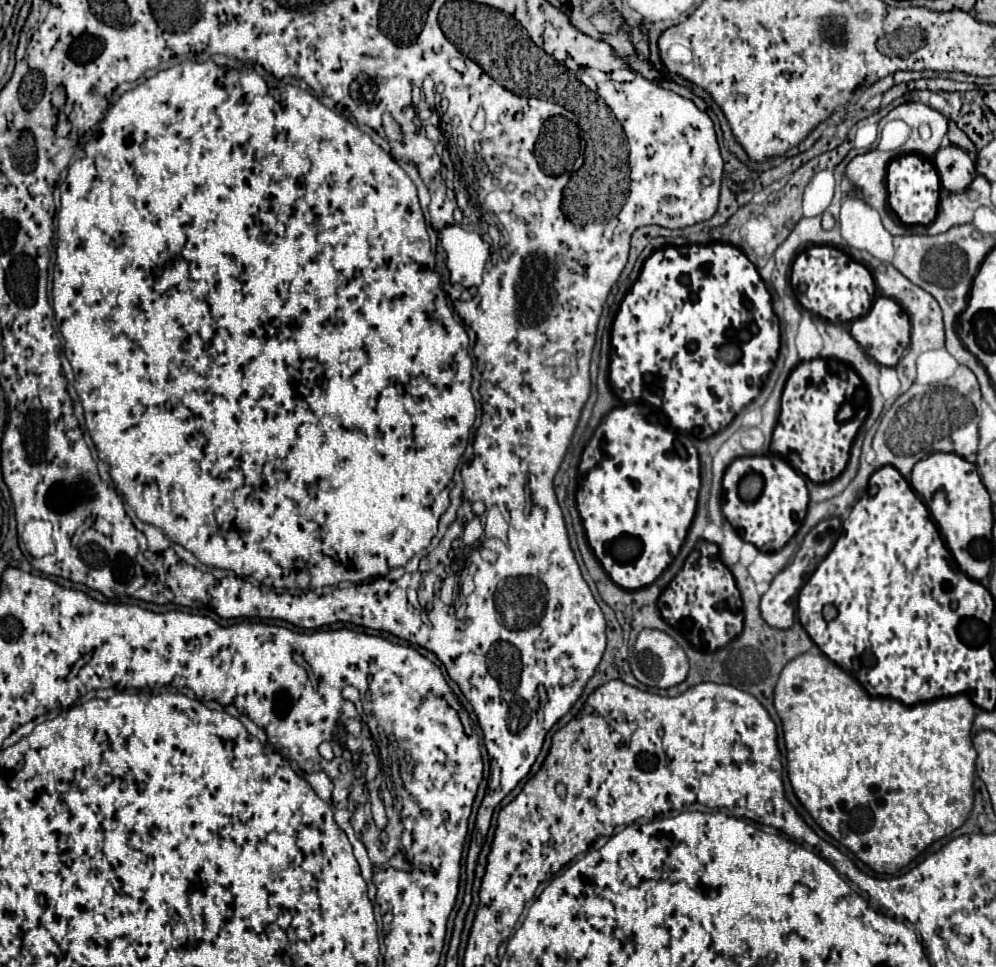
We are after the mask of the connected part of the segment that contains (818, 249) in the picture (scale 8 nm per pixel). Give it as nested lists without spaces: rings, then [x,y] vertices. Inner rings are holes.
[[[828,245],[808,247],[796,257],[790,273],[790,287],[804,309],[820,319],[840,325],[866,315],[876,293],[870,271],[862,263],[856,263],[848,253]]]

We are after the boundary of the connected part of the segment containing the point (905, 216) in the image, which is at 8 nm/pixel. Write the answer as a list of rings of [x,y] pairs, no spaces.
[[[914,153],[896,157],[888,167],[886,187],[888,187],[888,203],[904,225],[930,225],[934,221],[938,211],[940,179],[928,157]]]

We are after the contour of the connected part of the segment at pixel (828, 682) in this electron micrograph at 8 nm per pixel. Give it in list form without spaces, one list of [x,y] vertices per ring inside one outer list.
[[[814,646],[812,651],[798,655],[796,659],[792,659],[782,669],[780,679],[776,683],[776,689],[774,689],[774,707],[776,707],[778,715],[780,715],[782,729],[784,729],[786,759],[788,759],[788,779],[792,783],[792,789],[794,789],[796,797],[806,807],[806,811],[812,815],[812,819],[828,835],[832,835],[838,843],[842,843],[846,849],[850,849],[872,871],[886,873],[886,875],[892,875],[892,873],[900,871],[916,855],[920,855],[930,843],[934,843],[934,841],[950,835],[954,829],[958,829],[966,821],[968,813],[972,811],[972,803],[974,803],[974,785],[972,783],[974,783],[976,751],[974,751],[972,741],[970,741],[970,729],[972,729],[976,707],[964,695],[944,697],[944,699],[936,699],[936,701],[928,701],[928,703],[918,703],[918,705],[912,705],[912,707],[904,705],[900,701],[894,701],[894,699],[870,697],[852,675],[842,671],[830,659],[826,659],[826,655],[817,646]]]

